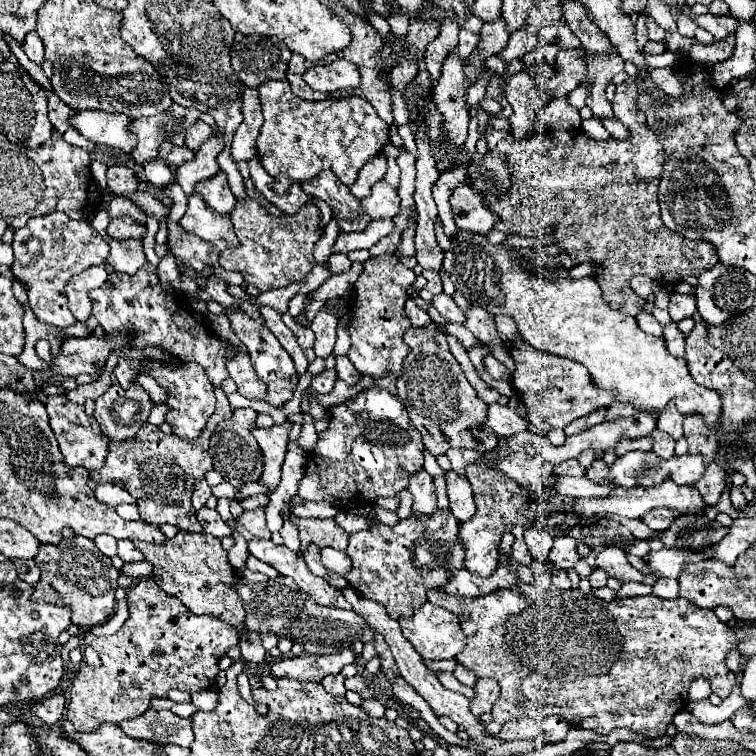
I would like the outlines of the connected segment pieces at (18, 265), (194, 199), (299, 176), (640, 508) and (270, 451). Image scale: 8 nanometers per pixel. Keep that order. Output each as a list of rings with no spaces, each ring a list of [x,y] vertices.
[[[52,212],[48,216],[30,218],[28,224],[14,232],[14,264],[12,272],[20,282],[24,282],[24,288],[28,292],[28,304],[34,312],[34,316],[44,322],[58,328],[72,326],[72,314],[66,304],[64,286],[68,278],[74,274],[80,274],[82,270],[90,266],[104,264],[110,250],[108,242],[90,226],[88,220],[72,220],[62,212]]]
[[[196,192],[188,198],[188,210],[180,220],[180,226],[190,234],[196,234],[206,242],[212,242],[218,250],[238,244],[230,218],[206,206],[206,202]]]
[[[272,80],[258,86],[264,124],[256,140],[258,158],[276,182],[276,192],[288,190],[288,178],[304,182],[322,170],[332,170],[342,184],[352,186],[362,166],[388,144],[388,124],[378,118],[374,106],[358,96],[308,102],[292,94],[288,80]]]
[[[664,480],[658,486],[652,488],[616,488],[610,496],[606,498],[578,498],[572,510],[572,516],[582,518],[582,516],[594,516],[594,514],[606,514],[606,516],[622,516],[622,518],[644,518],[644,514],[648,514],[654,508],[670,508],[670,510],[678,510],[682,514],[704,514],[704,500],[700,496],[700,492],[694,486],[678,486],[676,482]]]
[[[286,420],[280,426],[272,426],[266,430],[254,428],[252,434],[256,442],[260,444],[264,452],[264,472],[262,472],[262,482],[270,488],[270,492],[278,486],[280,482],[280,468],[284,462],[284,456],[288,452],[288,432],[292,428],[292,422]]]

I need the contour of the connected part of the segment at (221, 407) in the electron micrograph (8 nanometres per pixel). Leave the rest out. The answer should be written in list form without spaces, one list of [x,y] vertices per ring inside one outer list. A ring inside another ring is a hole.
[[[216,386],[214,394],[216,394],[216,410],[214,410],[214,414],[208,418],[208,422],[206,422],[206,430],[216,430],[216,426],[218,426],[222,420],[226,420],[226,418],[232,416],[230,402],[228,402],[226,394],[220,390],[220,386]]]

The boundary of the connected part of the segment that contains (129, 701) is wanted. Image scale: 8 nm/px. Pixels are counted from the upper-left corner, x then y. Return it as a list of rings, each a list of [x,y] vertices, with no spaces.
[[[146,578],[136,582],[128,590],[128,612],[130,618],[124,622],[124,626],[108,638],[94,636],[92,632],[84,632],[84,644],[94,648],[102,660],[100,668],[90,668],[86,664],[80,666],[78,674],[72,680],[70,690],[70,704],[68,704],[68,720],[74,724],[78,732],[92,732],[102,722],[118,724],[124,718],[134,718],[136,714],[144,714],[150,706],[152,696],[166,696],[170,688],[178,688],[184,692],[200,692],[214,684],[218,674],[218,660],[240,642],[238,632],[226,624],[220,622],[218,616],[198,616],[190,612],[180,598],[166,594],[154,578]]]

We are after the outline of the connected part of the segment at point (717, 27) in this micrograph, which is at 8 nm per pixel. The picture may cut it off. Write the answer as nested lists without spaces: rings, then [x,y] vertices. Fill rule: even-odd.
[[[684,4],[680,10],[682,10],[682,14],[686,14],[688,18],[692,18],[700,28],[706,28],[710,34],[714,34],[716,40],[722,40],[726,34],[736,32],[736,28],[738,28],[738,20],[732,18],[732,16],[714,16],[714,14],[710,14],[710,12],[696,16],[696,14],[692,14],[690,6],[686,6],[686,4]]]

